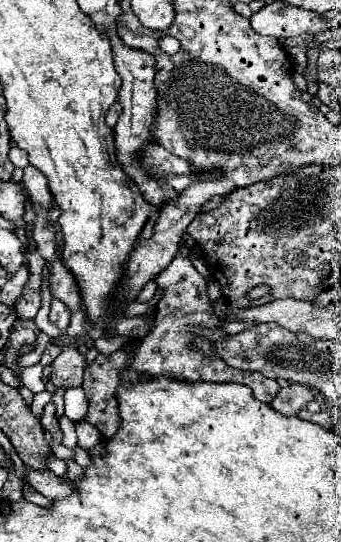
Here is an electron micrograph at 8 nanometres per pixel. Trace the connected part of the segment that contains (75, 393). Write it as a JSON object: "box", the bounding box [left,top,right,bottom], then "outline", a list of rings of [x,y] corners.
{"box":[65,388,87,422],"outline":[[[67,388],[65,390],[65,416],[73,422],[81,422],[87,414],[87,396],[83,388]]]}

